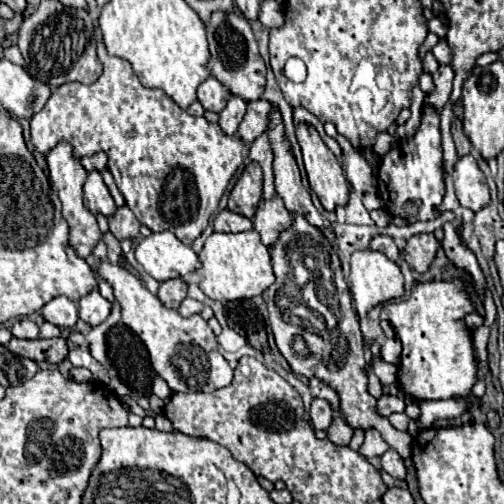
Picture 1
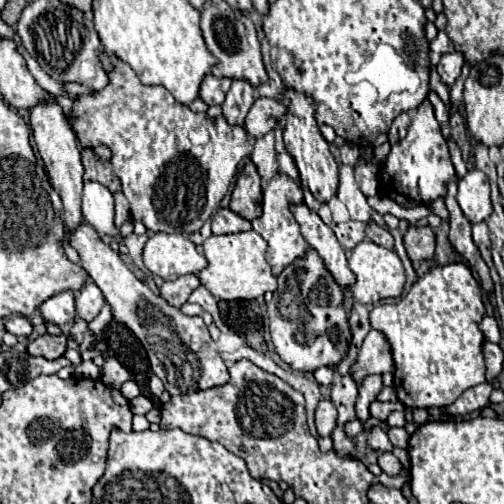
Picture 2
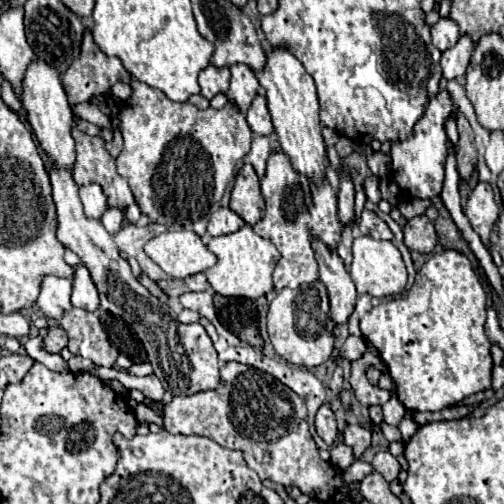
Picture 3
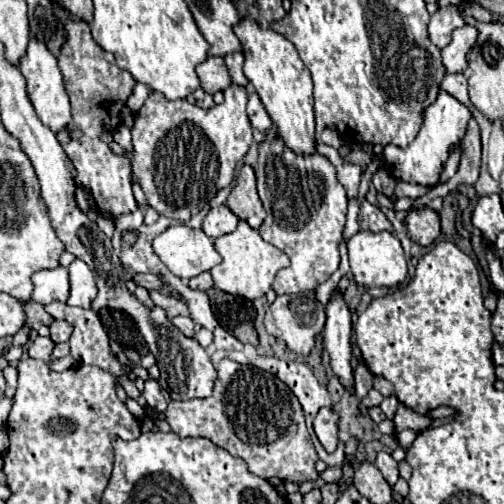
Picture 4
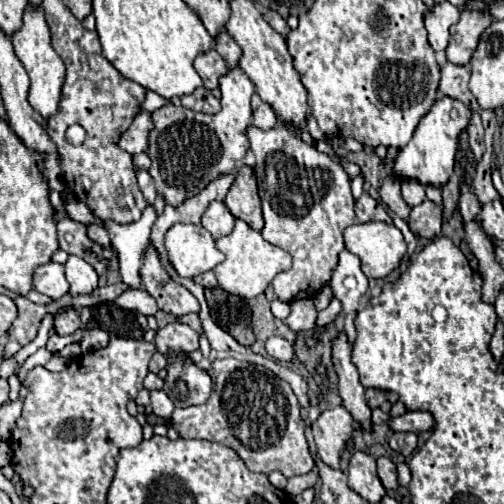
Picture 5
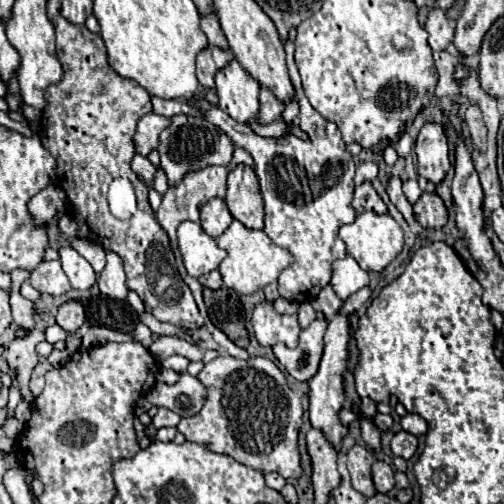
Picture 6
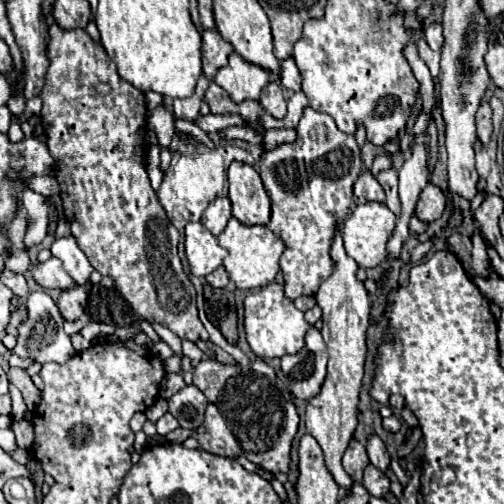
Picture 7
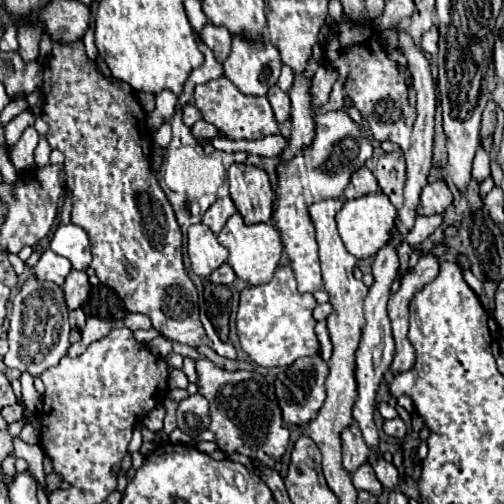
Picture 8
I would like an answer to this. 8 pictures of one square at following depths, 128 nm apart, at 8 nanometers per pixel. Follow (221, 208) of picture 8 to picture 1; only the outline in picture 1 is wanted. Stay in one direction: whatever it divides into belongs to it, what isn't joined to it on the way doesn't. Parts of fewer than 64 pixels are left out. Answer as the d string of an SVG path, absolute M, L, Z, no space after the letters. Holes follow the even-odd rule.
M222 210L216 220L214 220L214 230L216 232L244 232L252 230L252 220L246 216L240 216L230 210Z

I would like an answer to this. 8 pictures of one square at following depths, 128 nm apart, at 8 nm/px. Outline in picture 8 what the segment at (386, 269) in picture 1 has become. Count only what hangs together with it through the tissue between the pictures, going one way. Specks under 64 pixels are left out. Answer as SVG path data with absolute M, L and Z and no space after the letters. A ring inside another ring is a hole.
M382 192L368 194L362 198L356 198L356 200L346 200L342 210L336 214L338 232L340 232L342 242L346 244L346 250L352 256L356 256L358 260L374 256L390 240L390 232L394 228L396 214L398 214L398 210L390 204L388 196L384 196Z

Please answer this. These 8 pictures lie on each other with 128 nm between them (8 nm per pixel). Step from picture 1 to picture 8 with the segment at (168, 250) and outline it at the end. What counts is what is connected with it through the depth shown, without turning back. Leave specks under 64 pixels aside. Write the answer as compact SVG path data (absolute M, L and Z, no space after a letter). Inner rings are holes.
M192 224L188 228L188 258L194 274L210 276L226 262L228 250L216 240L206 224Z

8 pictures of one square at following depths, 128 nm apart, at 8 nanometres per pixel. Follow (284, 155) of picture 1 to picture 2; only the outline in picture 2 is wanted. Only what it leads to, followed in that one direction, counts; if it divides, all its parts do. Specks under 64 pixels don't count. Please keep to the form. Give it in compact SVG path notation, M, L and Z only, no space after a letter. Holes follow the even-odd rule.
M304 202L292 204L290 208L292 208L296 222L300 224L300 232L304 236L304 240L324 258L324 264L332 272L332 276L336 276L336 282L342 288L352 286L352 280L356 280L356 278L354 278L352 270L348 268L346 254L344 254L340 242L336 240L332 228L326 226L320 220L320 216L316 212L312 212Z

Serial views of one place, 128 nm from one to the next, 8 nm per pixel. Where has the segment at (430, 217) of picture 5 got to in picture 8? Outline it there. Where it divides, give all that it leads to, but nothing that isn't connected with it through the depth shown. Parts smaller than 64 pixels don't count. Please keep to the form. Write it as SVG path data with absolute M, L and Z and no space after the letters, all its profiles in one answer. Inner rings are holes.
M438 180L438 182L432 182L432 184L424 186L424 190L420 194L418 214L420 216L442 214L450 204L452 204L452 192L448 190L446 182Z

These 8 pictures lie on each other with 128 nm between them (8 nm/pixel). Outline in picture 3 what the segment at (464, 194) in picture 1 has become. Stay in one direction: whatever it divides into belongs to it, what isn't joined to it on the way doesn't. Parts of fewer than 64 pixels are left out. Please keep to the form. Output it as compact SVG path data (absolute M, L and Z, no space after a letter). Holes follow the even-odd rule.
M478 182L468 192L464 214L470 220L472 228L480 234L482 242L488 246L488 238L490 238L490 232L492 232L492 228L496 224L496 216L498 216L498 206L494 202L492 186L488 182Z

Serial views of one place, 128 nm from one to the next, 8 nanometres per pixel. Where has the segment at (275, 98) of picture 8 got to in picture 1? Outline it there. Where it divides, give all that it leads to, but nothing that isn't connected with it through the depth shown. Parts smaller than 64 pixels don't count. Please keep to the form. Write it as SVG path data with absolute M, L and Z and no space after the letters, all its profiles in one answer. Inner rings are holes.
M264 98L248 104L246 116L238 126L238 136L242 142L252 144L264 132L264 128L268 128L268 108L272 108L272 106Z

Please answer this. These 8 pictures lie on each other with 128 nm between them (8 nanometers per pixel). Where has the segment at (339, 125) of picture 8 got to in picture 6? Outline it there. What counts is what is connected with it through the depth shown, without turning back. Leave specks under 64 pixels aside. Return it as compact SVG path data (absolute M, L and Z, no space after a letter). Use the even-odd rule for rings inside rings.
M286 40L288 72L296 88L302 130L308 134L308 140L300 140L292 134L286 134L282 138L258 136L250 128L250 124L236 124L226 112L210 104L206 98L188 100L188 104L200 110L208 122L220 126L236 146L242 146L252 154L254 170L260 180L260 192L264 198L264 232L276 246L286 248L294 256L294 262L286 270L282 270L278 278L278 292L282 298L300 304L312 302L318 296L318 292L330 282L332 262L346 256L346 246L338 238L338 228L342 224L354 222L356 218L356 212L352 208L352 178L356 166L352 156L346 152L346 144L336 124L324 120L304 96L292 52L292 42ZM302 168L306 170L306 180L302 176Z

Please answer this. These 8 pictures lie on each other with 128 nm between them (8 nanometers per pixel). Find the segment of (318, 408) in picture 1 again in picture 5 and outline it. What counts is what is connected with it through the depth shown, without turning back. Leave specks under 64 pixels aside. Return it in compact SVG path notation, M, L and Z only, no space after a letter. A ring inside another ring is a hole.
M344 406L326 408L318 420L312 424L314 440L318 446L318 454L322 460L338 468L340 466L340 452L346 446L346 440L352 436L352 416Z

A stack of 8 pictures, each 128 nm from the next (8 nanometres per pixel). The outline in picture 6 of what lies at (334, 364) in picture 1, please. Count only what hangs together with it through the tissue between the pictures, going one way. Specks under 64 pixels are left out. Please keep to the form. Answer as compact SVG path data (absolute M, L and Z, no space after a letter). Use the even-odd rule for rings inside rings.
M310 302L300 304L300 308L298 308L298 322L300 322L300 328L302 328L302 330L308 328L308 324L310 324L314 318L316 318L316 310L312 308L312 304L310 304Z

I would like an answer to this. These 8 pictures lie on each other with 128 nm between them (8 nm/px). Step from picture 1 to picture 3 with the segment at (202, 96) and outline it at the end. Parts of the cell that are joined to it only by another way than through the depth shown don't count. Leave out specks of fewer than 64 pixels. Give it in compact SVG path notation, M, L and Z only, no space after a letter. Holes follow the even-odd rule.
M208 66L200 72L198 76L200 82L200 94L208 100L212 100L216 94L224 94L228 90L230 84L230 70L228 68L216 68L216 66Z

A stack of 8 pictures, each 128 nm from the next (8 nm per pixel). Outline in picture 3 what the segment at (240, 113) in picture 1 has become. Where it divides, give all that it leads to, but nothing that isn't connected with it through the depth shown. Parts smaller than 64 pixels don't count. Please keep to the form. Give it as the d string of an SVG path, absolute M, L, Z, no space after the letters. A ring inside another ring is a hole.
M234 64L230 68L230 72L232 72L232 80L230 80L230 88L226 92L228 102L234 108L238 108L240 112L246 114L250 104L252 104L252 100L254 100L254 96L258 94L260 84L258 84L254 72L244 64Z

